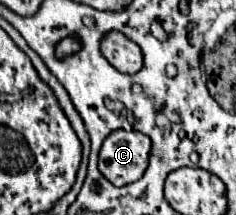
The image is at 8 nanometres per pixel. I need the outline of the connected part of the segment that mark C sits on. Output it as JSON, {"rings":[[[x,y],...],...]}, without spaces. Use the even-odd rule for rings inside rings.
{"rings":[[[114,130],[100,148],[98,170],[114,184],[124,186],[142,178],[148,168],[150,138],[136,130]]]}

